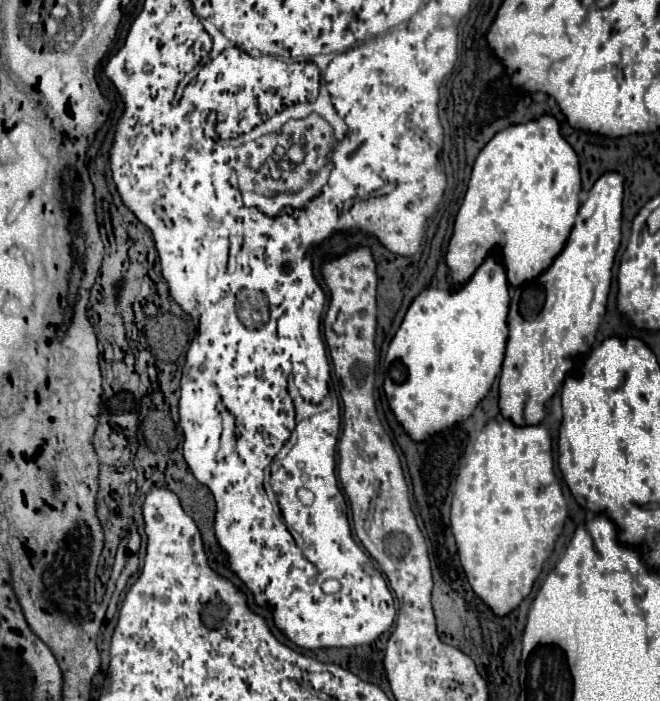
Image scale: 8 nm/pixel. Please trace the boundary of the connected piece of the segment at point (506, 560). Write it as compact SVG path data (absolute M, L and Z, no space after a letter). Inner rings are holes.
M506 418L486 422L456 480L452 498L452 534L472 590L492 608L494 614L506 616L530 594L534 580L562 532L566 514L566 500L554 474L552 438L548 428L544 424L516 426Z

